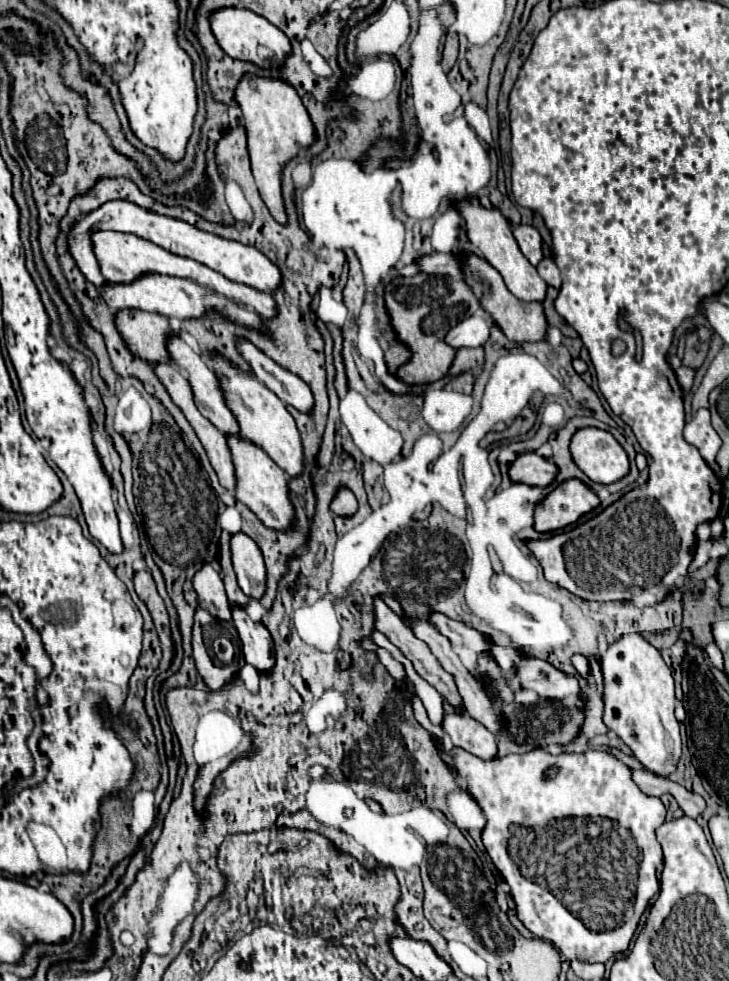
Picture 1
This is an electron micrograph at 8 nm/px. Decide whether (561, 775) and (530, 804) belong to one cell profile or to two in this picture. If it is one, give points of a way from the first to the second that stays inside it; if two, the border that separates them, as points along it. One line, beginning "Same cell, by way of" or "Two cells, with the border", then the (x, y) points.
Same cell, by way of (552, 791)

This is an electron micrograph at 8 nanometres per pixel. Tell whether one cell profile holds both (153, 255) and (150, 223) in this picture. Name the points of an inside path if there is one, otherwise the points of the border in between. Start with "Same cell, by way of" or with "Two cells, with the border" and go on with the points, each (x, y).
Two cells, with the border (96, 231), (135, 234), (139, 238), (144, 238), (157, 246), (161, 246), (161, 248), (171, 252), (171, 254), (190, 258), (207, 266)

